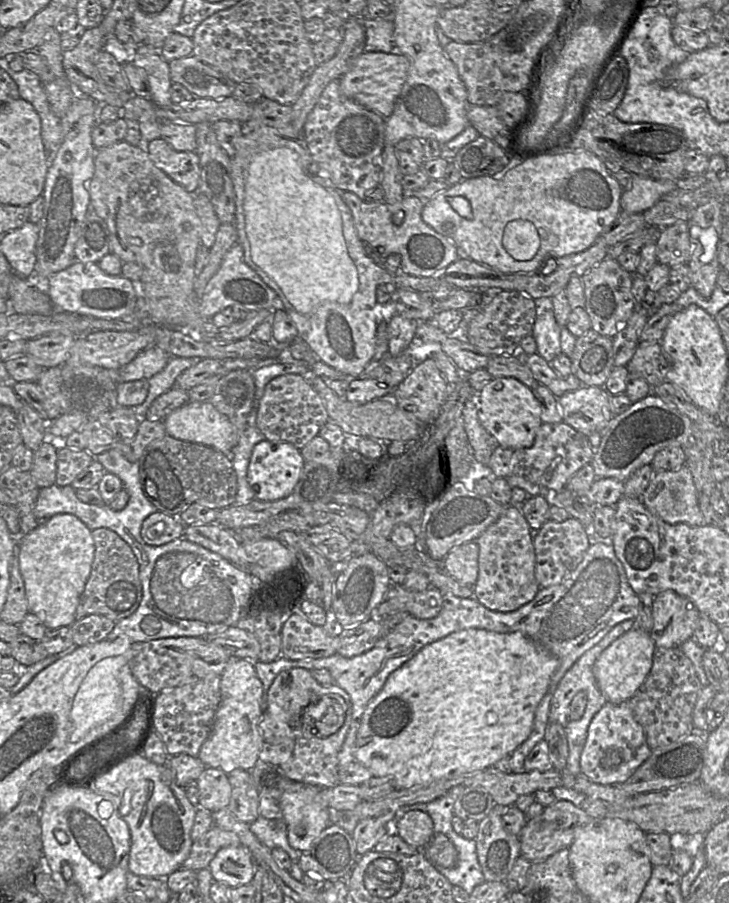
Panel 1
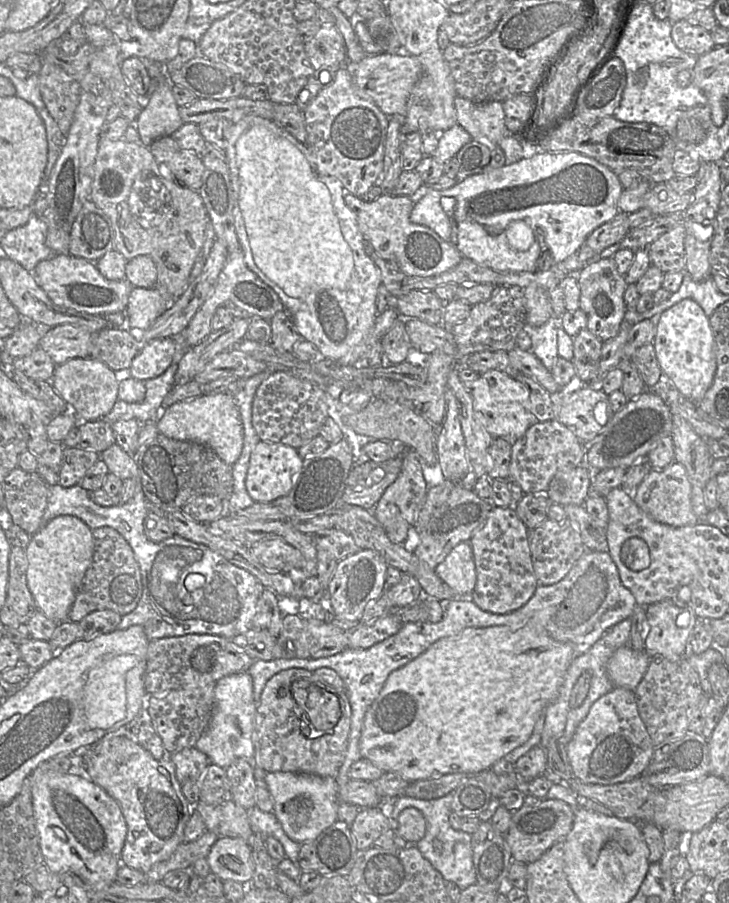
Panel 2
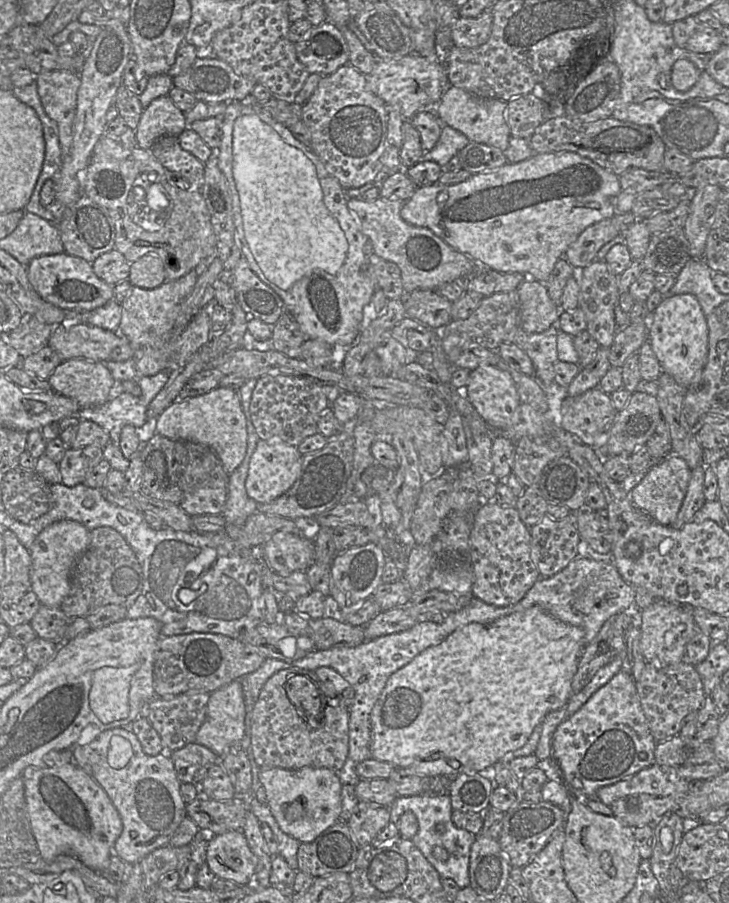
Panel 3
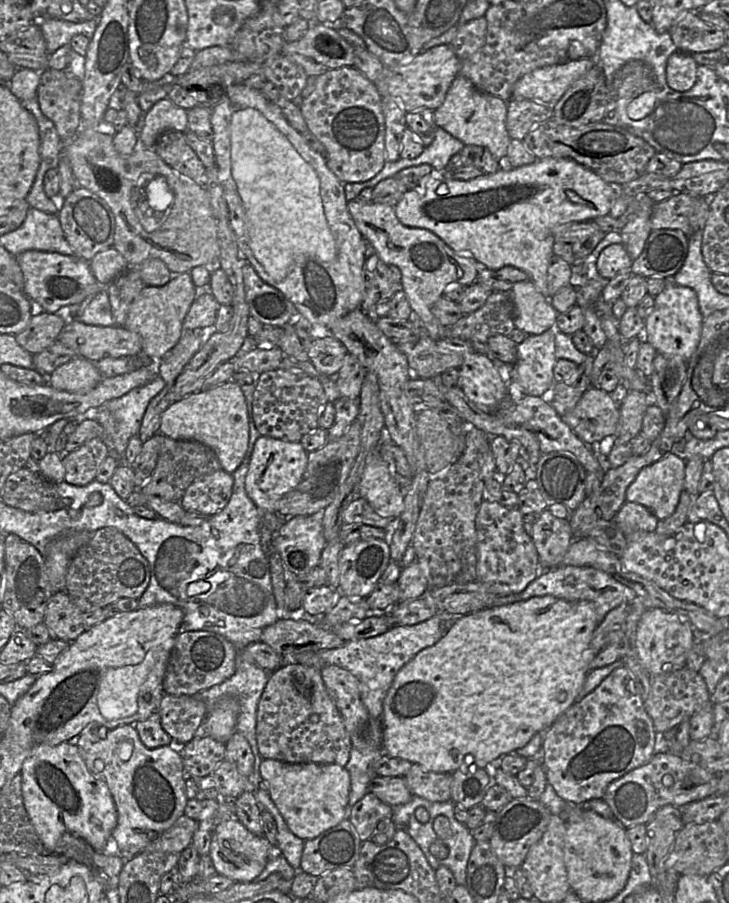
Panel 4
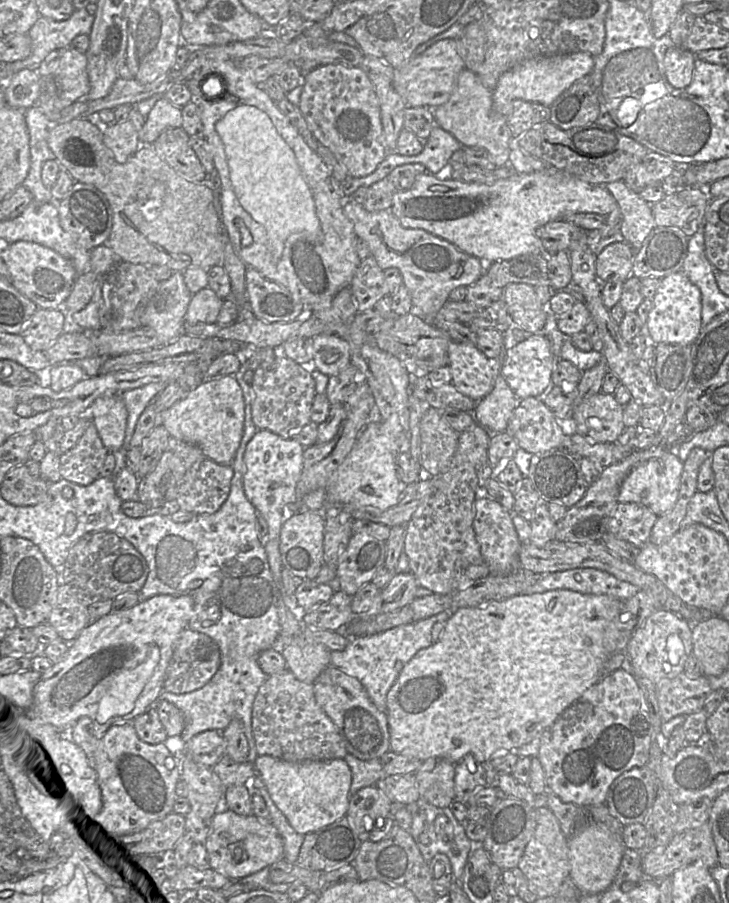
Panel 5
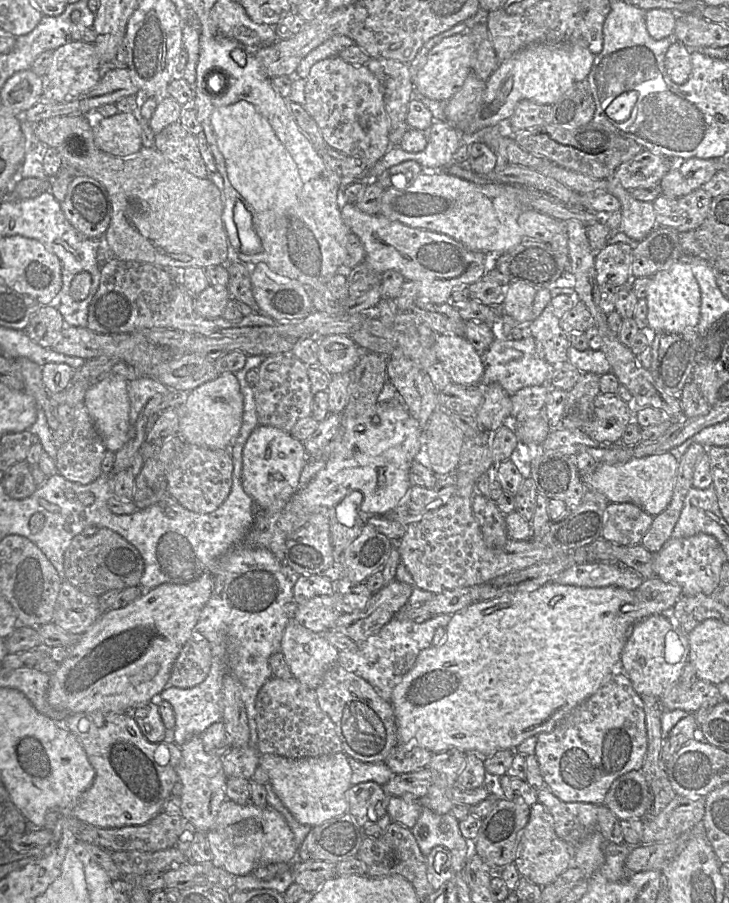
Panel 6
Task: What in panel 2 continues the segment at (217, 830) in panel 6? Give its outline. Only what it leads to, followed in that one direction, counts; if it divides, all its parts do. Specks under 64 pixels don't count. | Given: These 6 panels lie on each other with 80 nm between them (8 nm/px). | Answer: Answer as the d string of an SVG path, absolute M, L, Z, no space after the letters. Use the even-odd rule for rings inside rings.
M219 837L207 856L211 872L222 881L252 883L254 862L247 842L241 838Z

